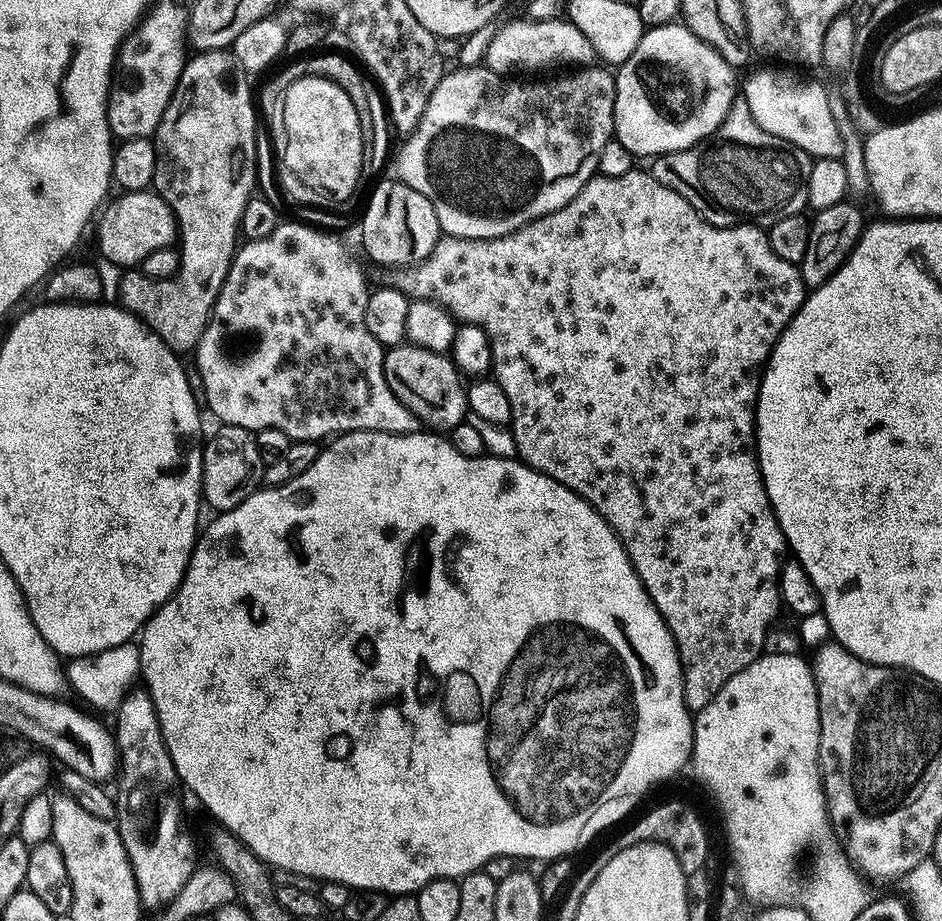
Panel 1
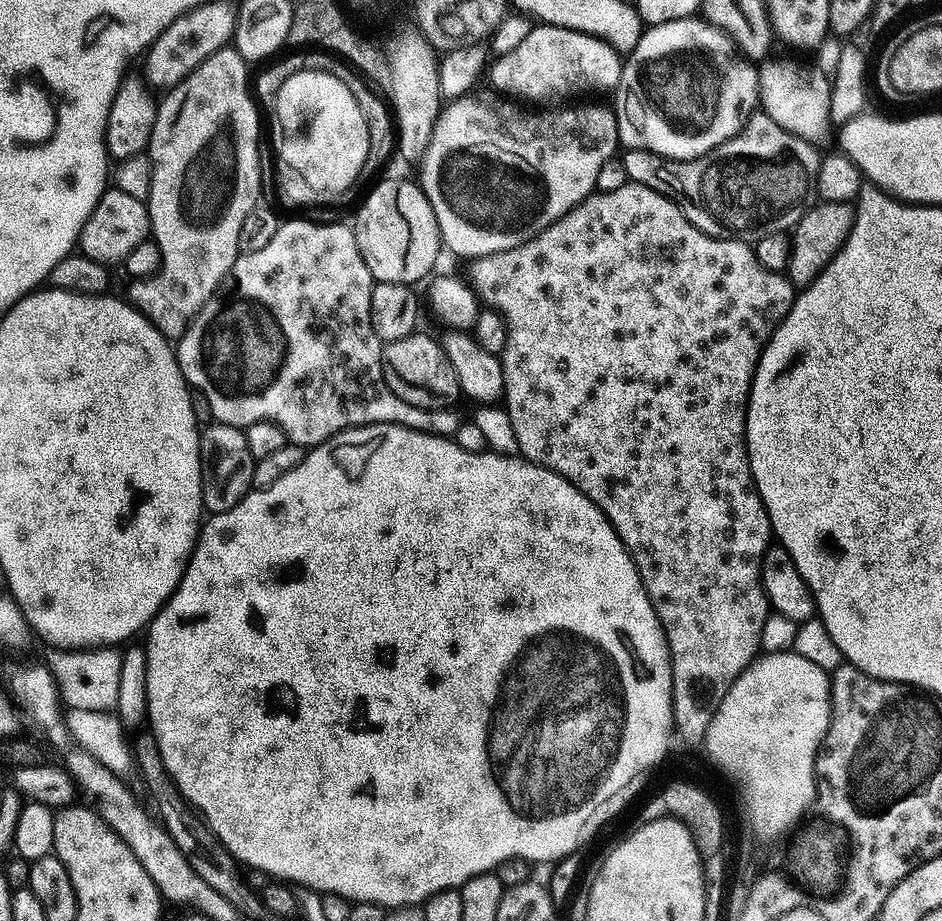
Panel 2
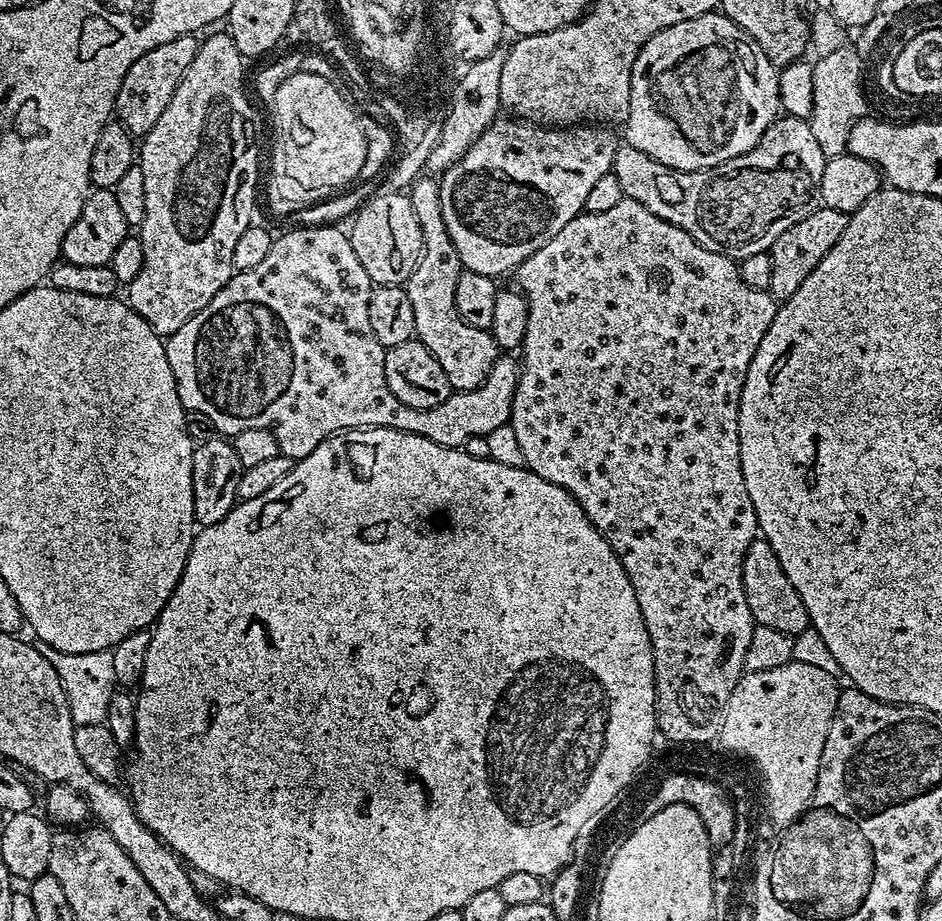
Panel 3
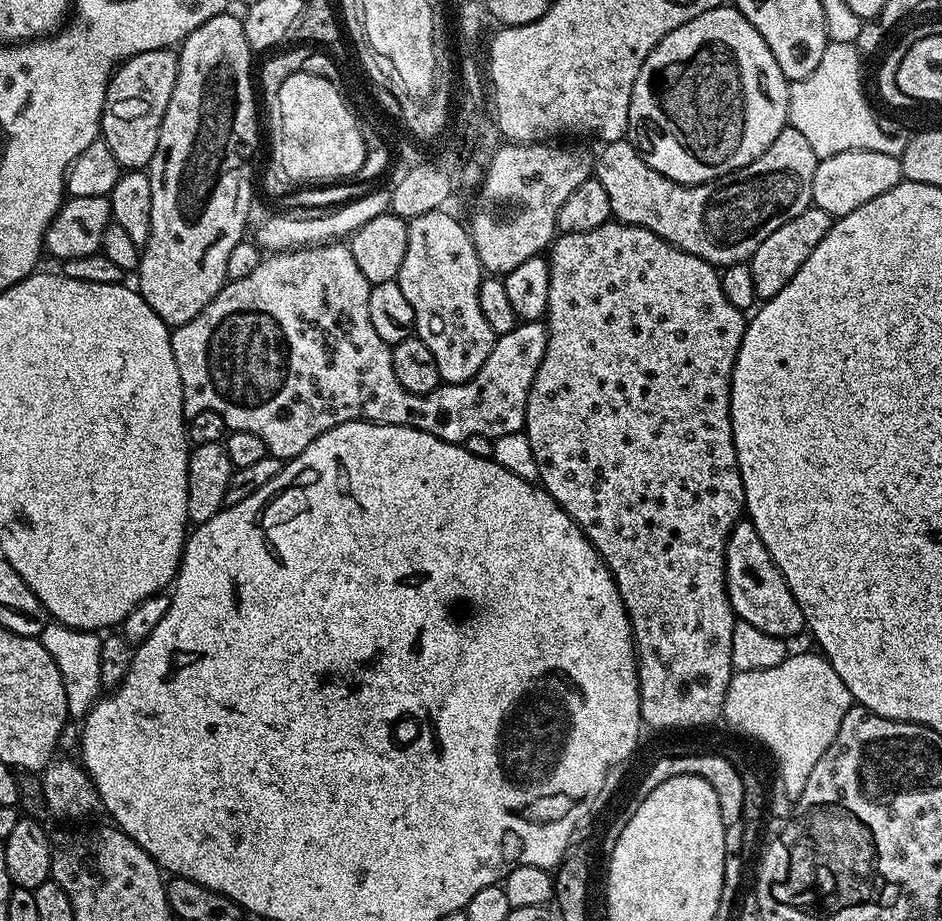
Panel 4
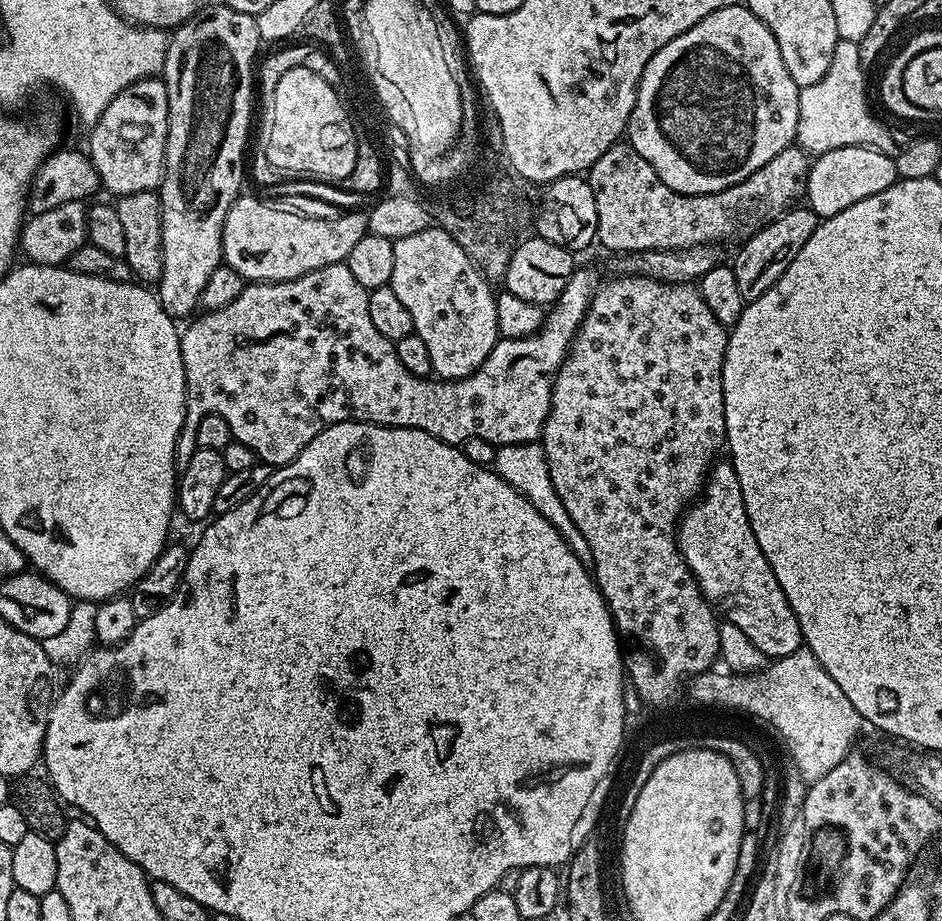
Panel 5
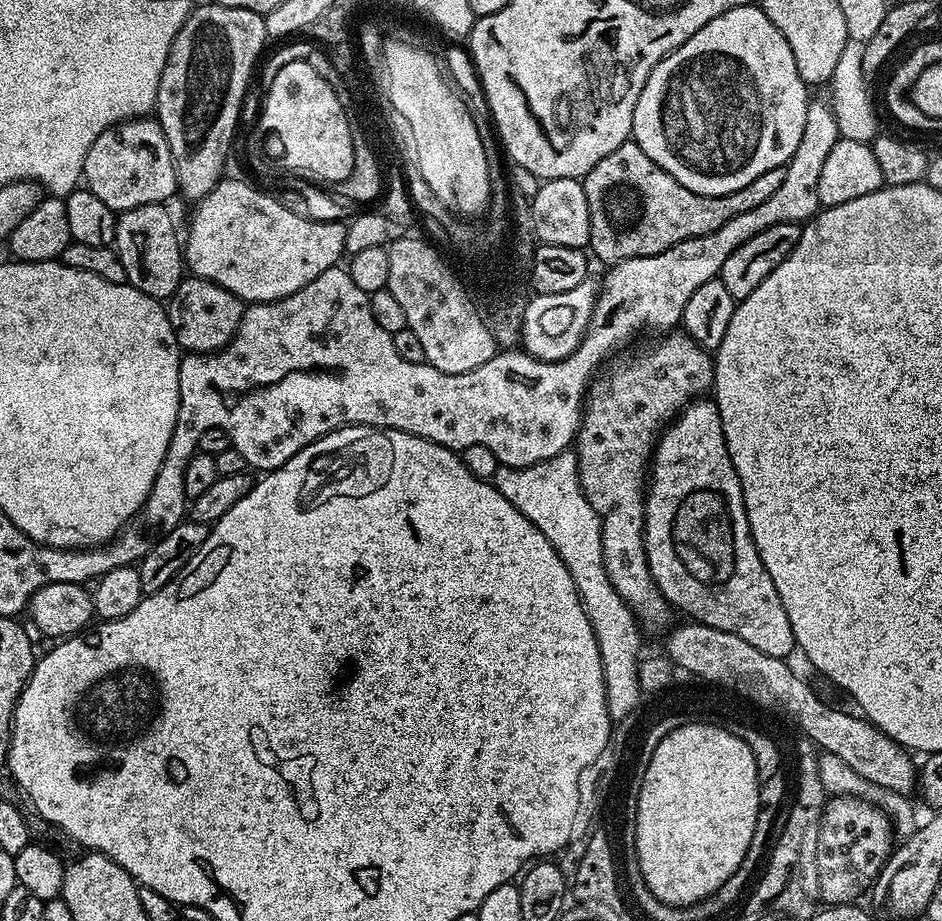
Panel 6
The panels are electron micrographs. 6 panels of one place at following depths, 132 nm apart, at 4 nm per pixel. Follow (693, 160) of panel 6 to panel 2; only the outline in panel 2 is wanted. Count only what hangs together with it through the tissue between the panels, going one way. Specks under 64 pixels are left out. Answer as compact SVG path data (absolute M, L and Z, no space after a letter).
M703 18L671 20L641 31L638 46L623 61L620 83L614 89L620 144L625 149L644 148L669 160L693 160L731 140L740 131L746 114L758 104L757 69L747 63L751 64L734 51L732 41Z

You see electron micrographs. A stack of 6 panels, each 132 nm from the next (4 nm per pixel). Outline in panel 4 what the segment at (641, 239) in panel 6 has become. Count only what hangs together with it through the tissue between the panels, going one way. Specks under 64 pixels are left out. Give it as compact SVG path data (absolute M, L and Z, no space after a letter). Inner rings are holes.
M627 139L614 140L603 145L604 148L594 160L594 179L602 182L606 194L610 198L610 210L613 217L621 224L633 224L649 228L674 247L686 250L686 254L694 254L713 266L743 264L762 246L762 242L778 226L790 222L790 218L798 218L802 210L813 207L811 190L814 189L814 178L800 176L798 170L792 168L774 168L748 176L748 180L726 186L726 202L716 208L716 216L712 212L712 180L696 184L696 190L686 196L686 220L704 220L704 226L694 224L678 224L678 182L658 174L640 157L636 147ZM676 210L676 224L674 224ZM710 210L712 218L706 218L704 212ZM706 240L706 242L692 242Z

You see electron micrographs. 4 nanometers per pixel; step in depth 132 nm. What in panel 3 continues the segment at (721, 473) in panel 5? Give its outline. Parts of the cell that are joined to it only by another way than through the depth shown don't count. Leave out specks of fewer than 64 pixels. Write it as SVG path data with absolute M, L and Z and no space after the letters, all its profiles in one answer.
M758 538L748 548L744 559L744 589L746 602L750 602L752 618L757 625L765 624L795 638L800 638L804 631L809 631L806 606L798 590L794 590L790 578L786 578L786 570L782 570L782 562L778 562L778 554L774 554L768 540Z

